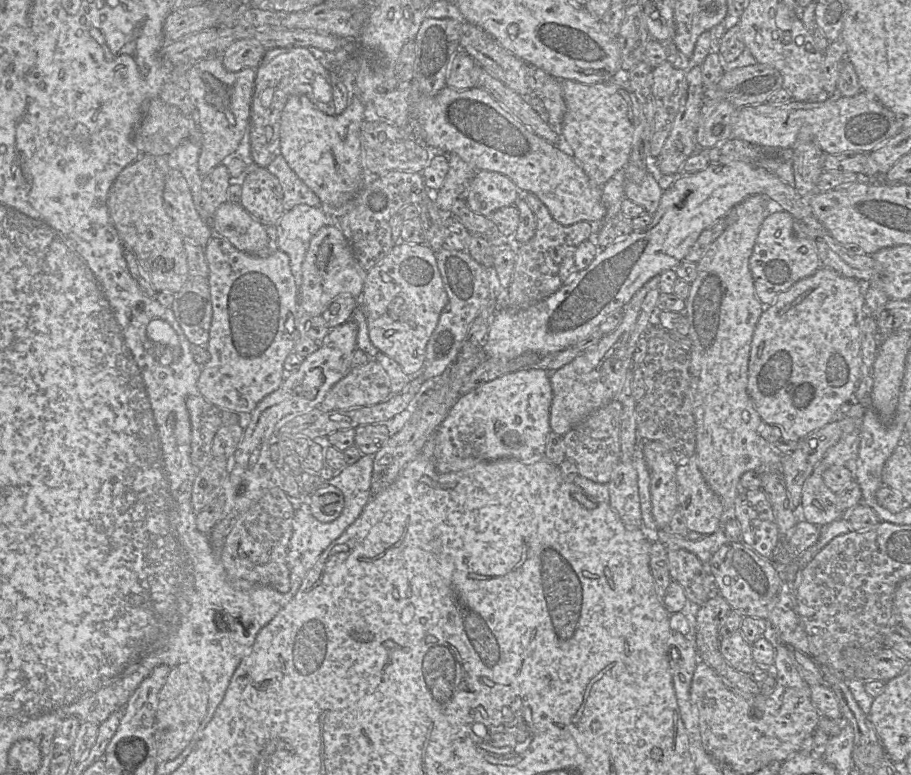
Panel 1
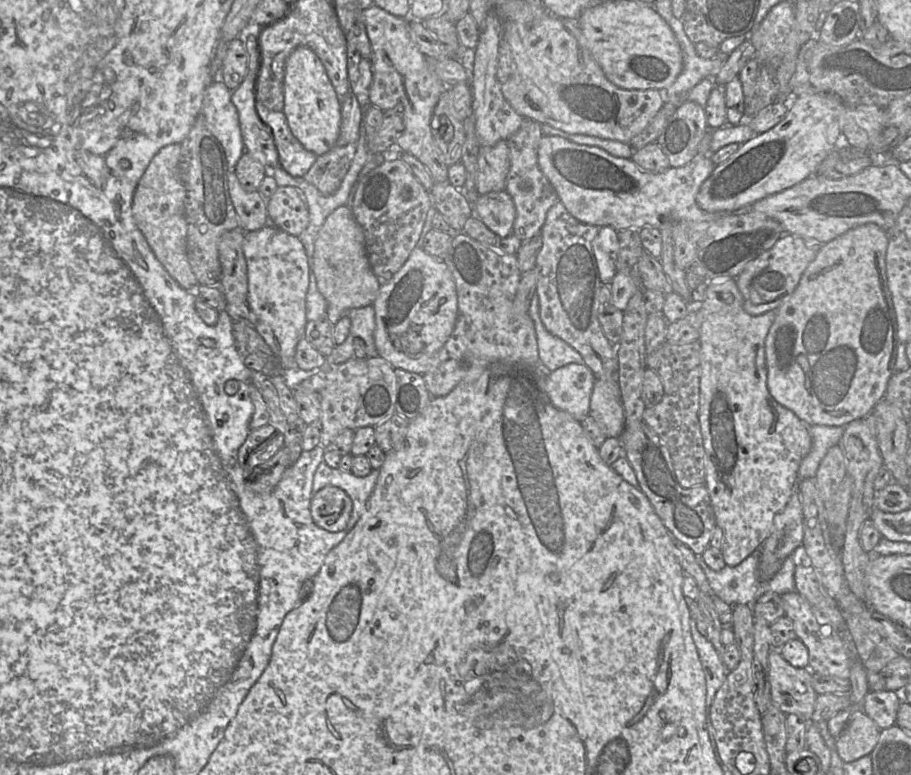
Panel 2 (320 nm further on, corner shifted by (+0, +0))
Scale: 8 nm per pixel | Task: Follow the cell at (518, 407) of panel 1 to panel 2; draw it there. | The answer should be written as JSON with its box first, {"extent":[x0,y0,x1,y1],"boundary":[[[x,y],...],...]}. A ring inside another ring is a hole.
{"extent":[533,363,596,422],"boundary":[[[570,363],[553,371],[534,369],[533,373],[536,374],[538,380],[536,388],[552,405],[569,413],[579,422],[588,417],[590,398],[596,377],[585,364]]]}

